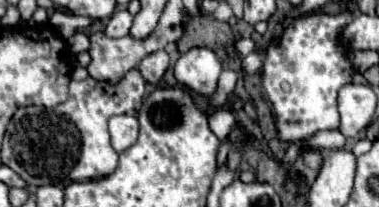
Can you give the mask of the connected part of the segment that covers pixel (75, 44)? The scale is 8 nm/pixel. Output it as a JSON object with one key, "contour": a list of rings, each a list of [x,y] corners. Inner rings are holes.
{"contour":[[[74,33],[68,41],[66,41],[70,53],[80,53],[80,51],[88,51],[90,47],[90,41],[88,41],[88,35],[86,33]]]}

